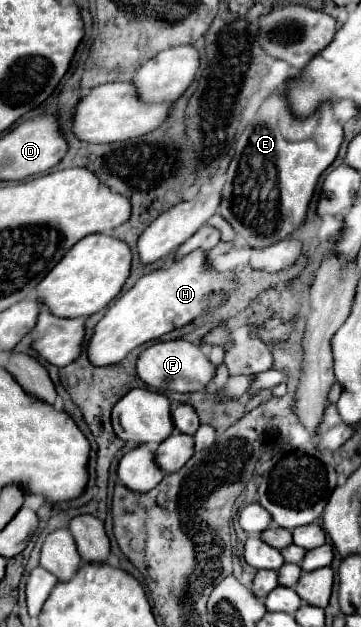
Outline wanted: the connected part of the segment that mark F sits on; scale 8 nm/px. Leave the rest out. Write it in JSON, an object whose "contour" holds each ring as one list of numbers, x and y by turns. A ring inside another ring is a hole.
{"contour":[[185,339,177,341,163,341,163,343,153,343,147,347,139,359,137,359,137,375,151,387,157,389,173,389,179,393,193,393,193,391,203,391,217,375,217,367,209,361,207,353,195,343,189,343]]}

